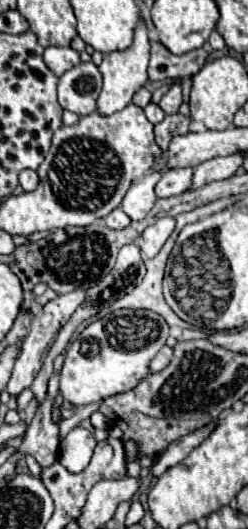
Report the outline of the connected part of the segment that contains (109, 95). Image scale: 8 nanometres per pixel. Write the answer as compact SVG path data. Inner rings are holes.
M139 21L135 27L135 35L133 35L133 45L129 49L125 49L121 55L105 55L103 63L99 65L99 71L103 73L103 91L97 99L97 111L101 115L111 115L123 107L127 107L131 103L133 93L137 91L137 87L143 87L147 77L147 63L149 63L149 39L147 39L147 25L145 21Z

